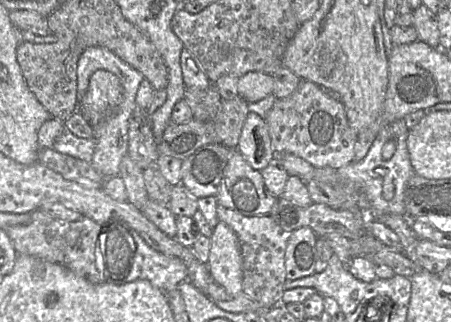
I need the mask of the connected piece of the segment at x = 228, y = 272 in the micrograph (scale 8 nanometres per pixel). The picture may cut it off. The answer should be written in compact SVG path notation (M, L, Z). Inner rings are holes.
M218 221L213 227L209 239L211 248L207 266L213 281L222 286L229 294L242 293L242 261L235 232L226 223Z

